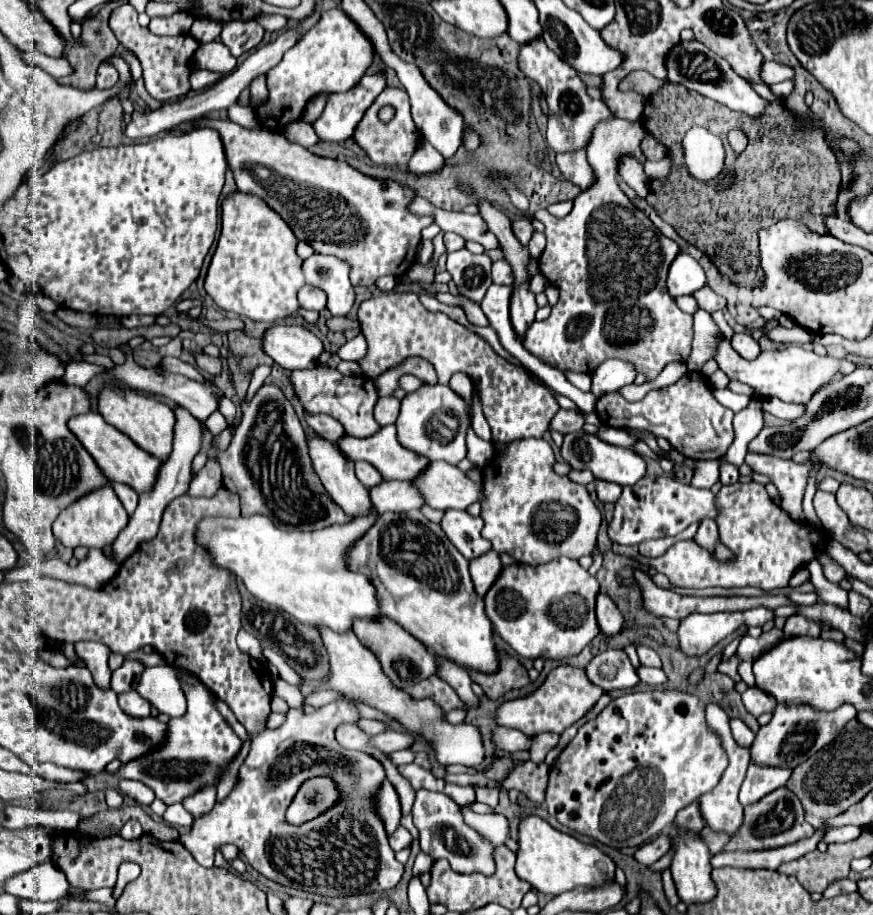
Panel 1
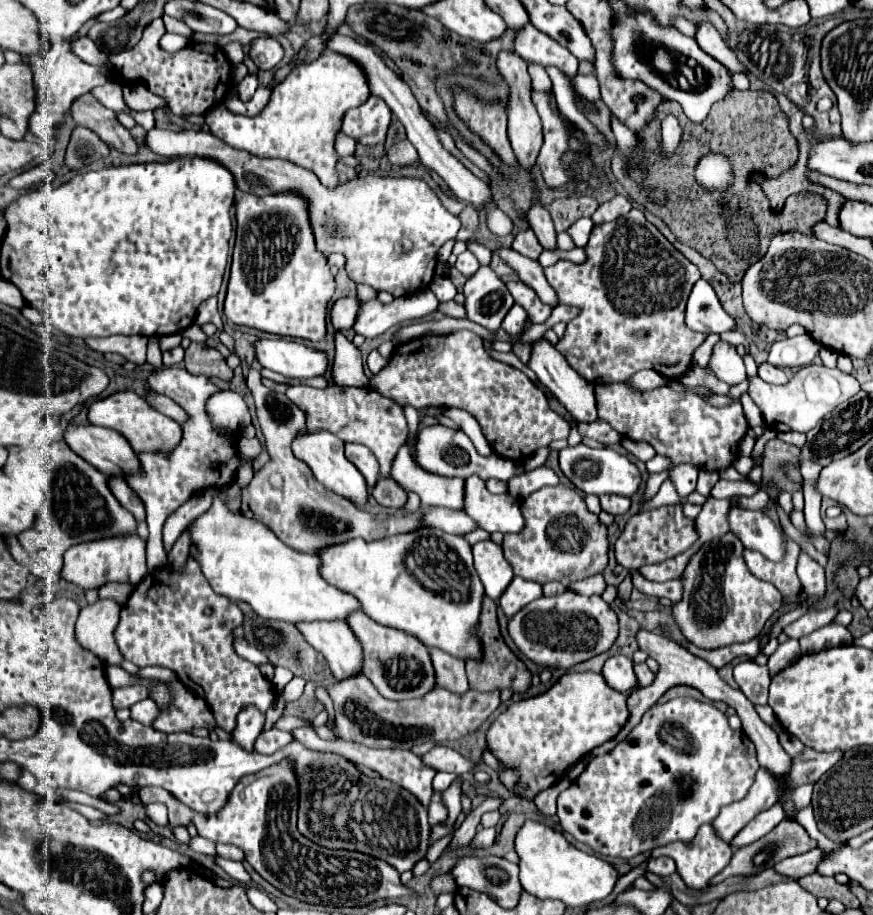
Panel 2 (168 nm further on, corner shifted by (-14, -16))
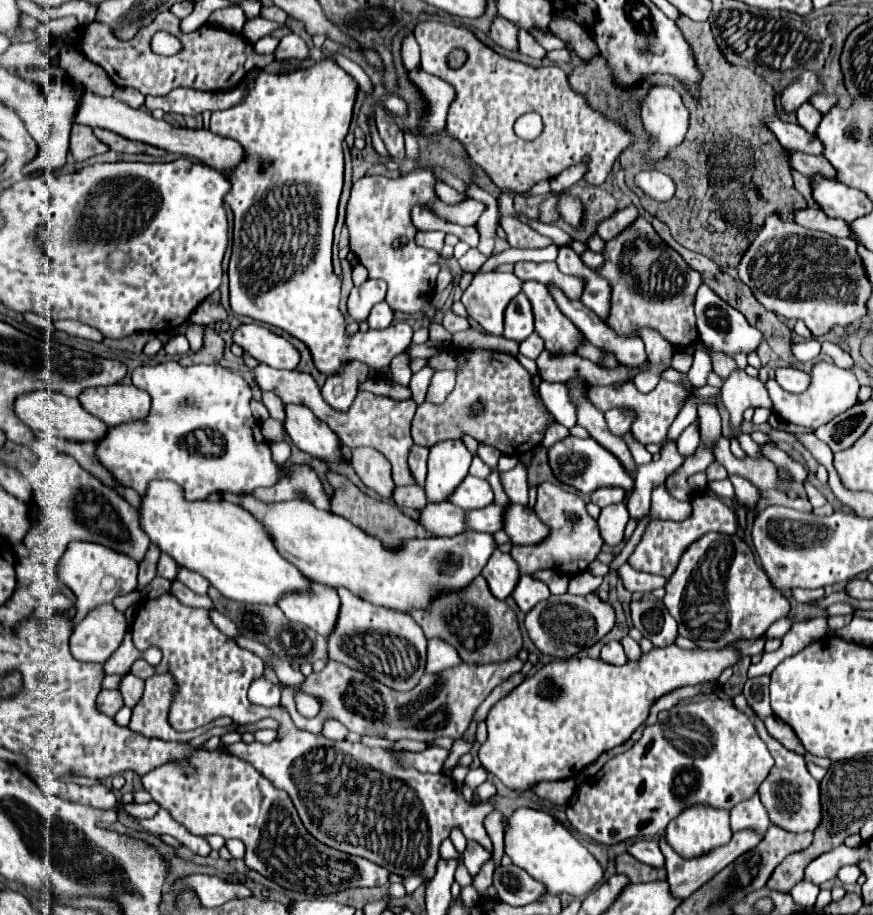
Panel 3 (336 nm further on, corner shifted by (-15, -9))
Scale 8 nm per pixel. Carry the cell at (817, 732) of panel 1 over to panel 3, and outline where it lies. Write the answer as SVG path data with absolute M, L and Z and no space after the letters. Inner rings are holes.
M758 793L752 795L746 801L740 801L740 805L734 805L730 809L730 827L732 831L740 831L746 827L758 829L758 833L766 833L768 829L768 811L764 809L764 803L760 801Z

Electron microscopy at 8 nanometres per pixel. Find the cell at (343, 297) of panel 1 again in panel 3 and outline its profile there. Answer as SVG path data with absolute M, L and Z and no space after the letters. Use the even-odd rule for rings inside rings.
M382 301L374 307L374 311L368 315L366 321L368 321L370 329L384 329L392 323L392 319L394 319L394 311L390 309L390 305L386 301Z

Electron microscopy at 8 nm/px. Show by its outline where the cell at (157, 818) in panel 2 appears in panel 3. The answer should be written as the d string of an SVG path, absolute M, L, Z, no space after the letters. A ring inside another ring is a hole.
M154 801L144 803L144 805L136 805L136 803L124 805L124 811L128 811L130 815L134 815L134 817L146 817L146 819L154 817L154 815L158 813L158 809L160 809L160 807L158 807Z

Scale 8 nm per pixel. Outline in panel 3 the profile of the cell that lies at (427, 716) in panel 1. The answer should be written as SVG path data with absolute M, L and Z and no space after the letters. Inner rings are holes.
M312 581L312 593L294 593L280 599L278 607L290 621L298 621L318 635L328 637L336 627L340 613L340 599L336 589Z

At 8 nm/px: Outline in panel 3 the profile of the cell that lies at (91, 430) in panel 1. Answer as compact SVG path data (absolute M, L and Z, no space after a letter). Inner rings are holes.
M32 391L32 393L26 393L22 397L16 399L14 403L14 411L16 415L34 431L34 433L44 433L44 435L50 435L50 437L58 437L58 439L66 439L66 441L92 441L92 443L98 443L102 441L102 437L106 437L106 431L108 427L96 419L94 415L90 415L88 411L82 409L82 405L78 403L78 399L70 399L70 397L64 397L60 393L54 393L54 391Z

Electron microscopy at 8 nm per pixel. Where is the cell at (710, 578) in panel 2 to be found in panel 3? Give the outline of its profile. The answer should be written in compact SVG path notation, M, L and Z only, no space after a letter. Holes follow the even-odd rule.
M706 533L694 541L666 583L664 605L678 621L678 633L702 649L722 649L736 639L756 639L790 611L788 599L772 589L752 549L738 537Z

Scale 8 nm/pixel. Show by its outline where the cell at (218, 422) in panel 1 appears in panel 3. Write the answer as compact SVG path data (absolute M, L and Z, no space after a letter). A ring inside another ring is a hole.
M278 441L278 443L270 443L270 449L272 449L272 457L282 465L286 463L286 459L290 457L290 445L284 443L284 441Z

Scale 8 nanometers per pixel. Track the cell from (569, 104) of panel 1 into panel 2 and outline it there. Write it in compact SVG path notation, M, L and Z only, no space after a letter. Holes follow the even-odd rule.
M525 24L519 32L515 32L515 52L519 52L519 56L523 56L529 64L533 62L545 68L555 64L565 72L565 76L577 74L577 58L533 24Z

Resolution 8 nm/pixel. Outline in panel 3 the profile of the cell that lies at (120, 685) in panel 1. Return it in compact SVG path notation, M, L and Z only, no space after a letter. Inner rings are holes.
M104 689L100 695L98 695L98 709L110 717L114 717L120 709L124 707L124 701L120 697L120 691L110 691L110 689Z

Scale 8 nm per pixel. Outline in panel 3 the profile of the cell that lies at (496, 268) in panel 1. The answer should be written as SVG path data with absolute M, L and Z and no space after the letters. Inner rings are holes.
M524 281L522 293L532 303L536 333L544 339L546 349L552 353L574 353L582 333L560 313L554 299L548 295L546 285Z

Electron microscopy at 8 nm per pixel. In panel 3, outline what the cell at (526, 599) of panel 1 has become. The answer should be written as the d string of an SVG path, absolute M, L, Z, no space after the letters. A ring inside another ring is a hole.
M596 593L588 595L550 595L548 601L540 601L532 611L524 617L524 627L532 639L532 643L550 657L568 659L574 653L592 647L600 641L616 623L616 615L610 603L602 601Z

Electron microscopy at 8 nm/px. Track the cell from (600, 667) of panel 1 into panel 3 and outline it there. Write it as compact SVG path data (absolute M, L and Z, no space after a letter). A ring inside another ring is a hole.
M610 641L602 647L602 655L600 655L602 661L610 663L610 665L626 665L626 653L620 645L620 641Z

